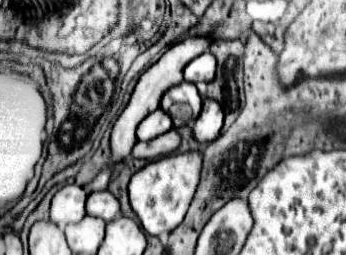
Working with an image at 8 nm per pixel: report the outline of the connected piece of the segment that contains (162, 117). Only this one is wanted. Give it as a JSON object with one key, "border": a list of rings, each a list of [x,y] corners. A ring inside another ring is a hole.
{"border":[[[159,107],[157,111],[153,111],[153,115],[147,115],[141,121],[141,127],[137,127],[137,139],[139,141],[149,141],[155,139],[157,135],[163,135],[165,131],[169,131],[173,127],[171,117]]]}

